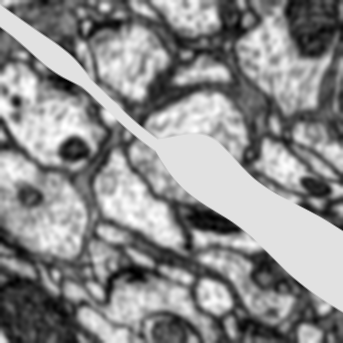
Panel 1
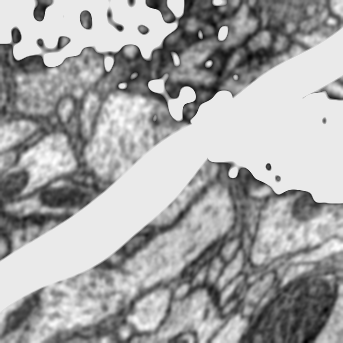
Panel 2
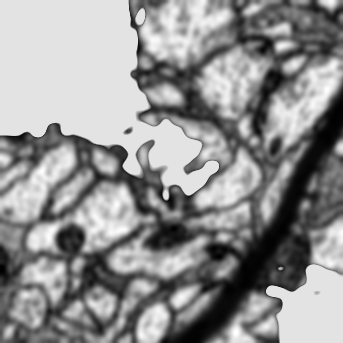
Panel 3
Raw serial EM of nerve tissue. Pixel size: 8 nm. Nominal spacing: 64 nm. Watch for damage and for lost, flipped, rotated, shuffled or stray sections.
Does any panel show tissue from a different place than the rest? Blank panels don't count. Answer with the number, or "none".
none

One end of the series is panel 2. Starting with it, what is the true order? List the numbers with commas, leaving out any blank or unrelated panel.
2, 1, 3

